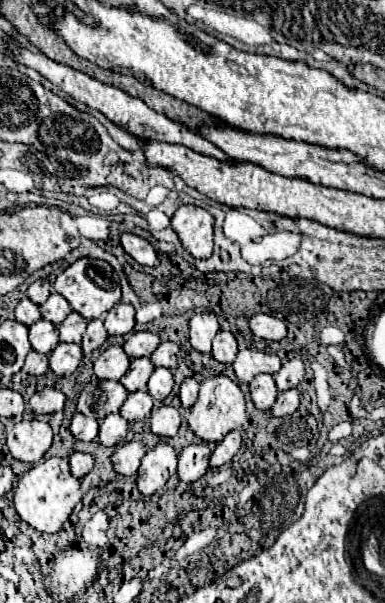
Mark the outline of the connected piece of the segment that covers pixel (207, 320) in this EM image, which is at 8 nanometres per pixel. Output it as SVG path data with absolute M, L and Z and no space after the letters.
M197 313L189 321L189 343L195 351L199 353L209 353L211 351L211 341L219 331L217 317L213 313Z

